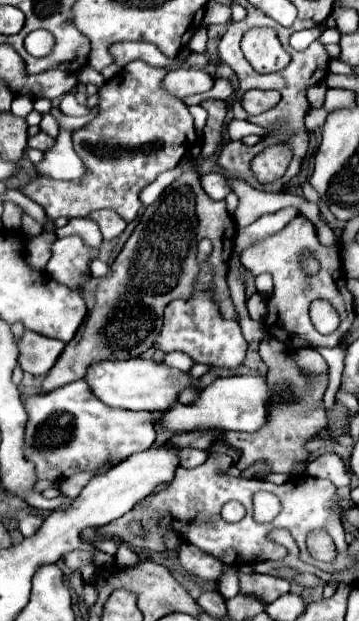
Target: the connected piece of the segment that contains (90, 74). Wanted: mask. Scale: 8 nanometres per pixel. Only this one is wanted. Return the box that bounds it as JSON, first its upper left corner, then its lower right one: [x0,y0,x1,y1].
[78,65,106,86]

